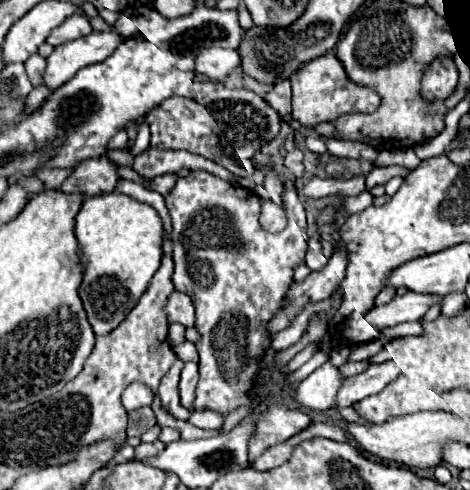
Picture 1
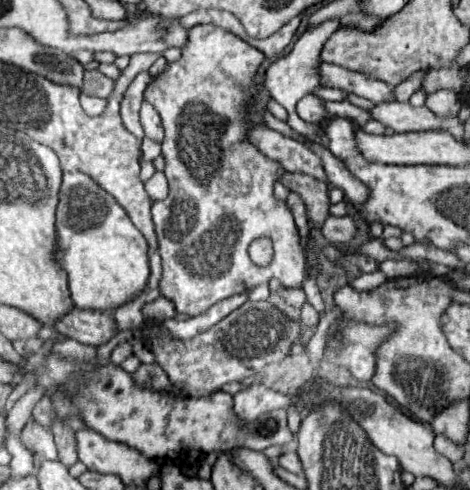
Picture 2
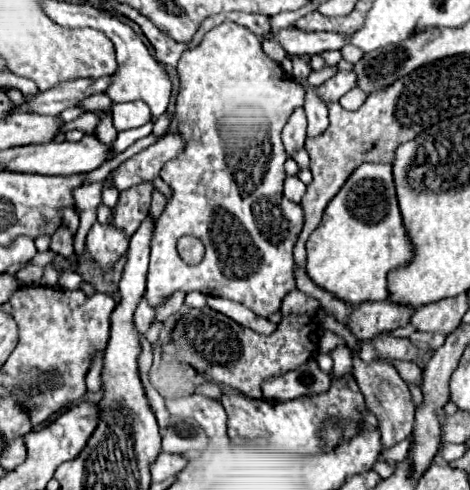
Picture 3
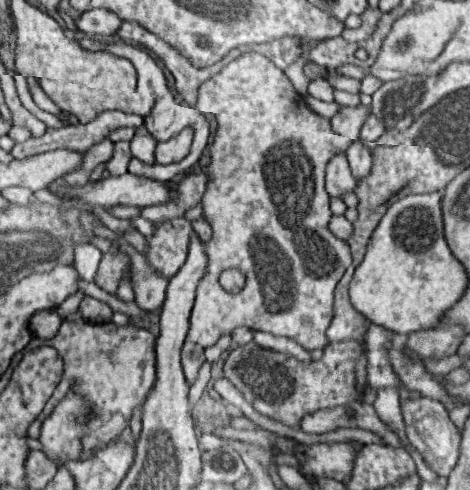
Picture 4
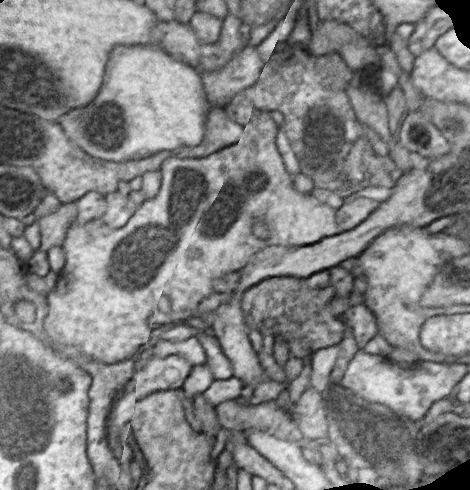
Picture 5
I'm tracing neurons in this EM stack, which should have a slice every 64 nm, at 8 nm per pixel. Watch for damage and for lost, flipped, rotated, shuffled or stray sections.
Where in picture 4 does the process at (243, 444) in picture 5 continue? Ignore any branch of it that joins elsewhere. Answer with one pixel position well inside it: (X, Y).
(81, 138)

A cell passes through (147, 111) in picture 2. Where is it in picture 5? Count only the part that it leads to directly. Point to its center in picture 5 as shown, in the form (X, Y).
(118, 210)

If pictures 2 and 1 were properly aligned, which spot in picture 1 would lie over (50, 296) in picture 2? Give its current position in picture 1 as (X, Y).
(54, 221)

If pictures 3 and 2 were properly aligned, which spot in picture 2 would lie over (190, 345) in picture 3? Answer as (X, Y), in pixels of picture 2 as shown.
(265, 341)

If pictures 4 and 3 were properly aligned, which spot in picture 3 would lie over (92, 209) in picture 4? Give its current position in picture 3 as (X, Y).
(49, 175)

